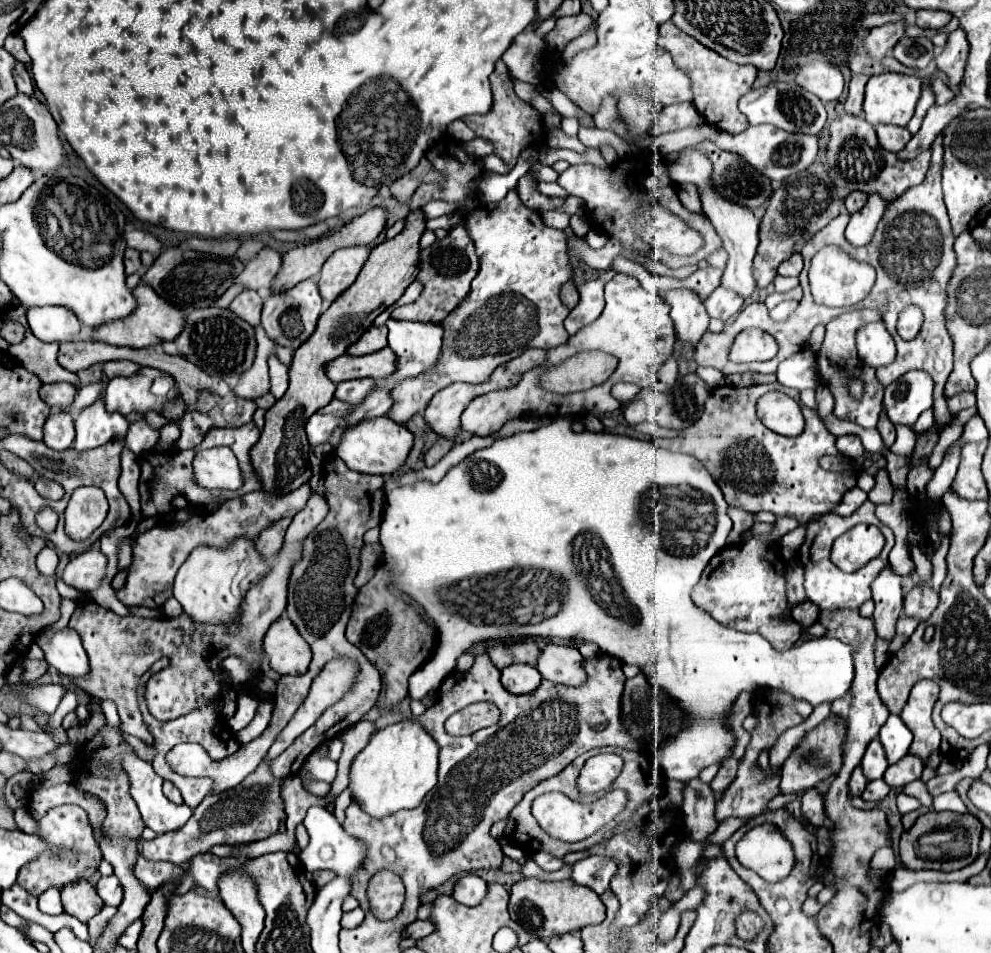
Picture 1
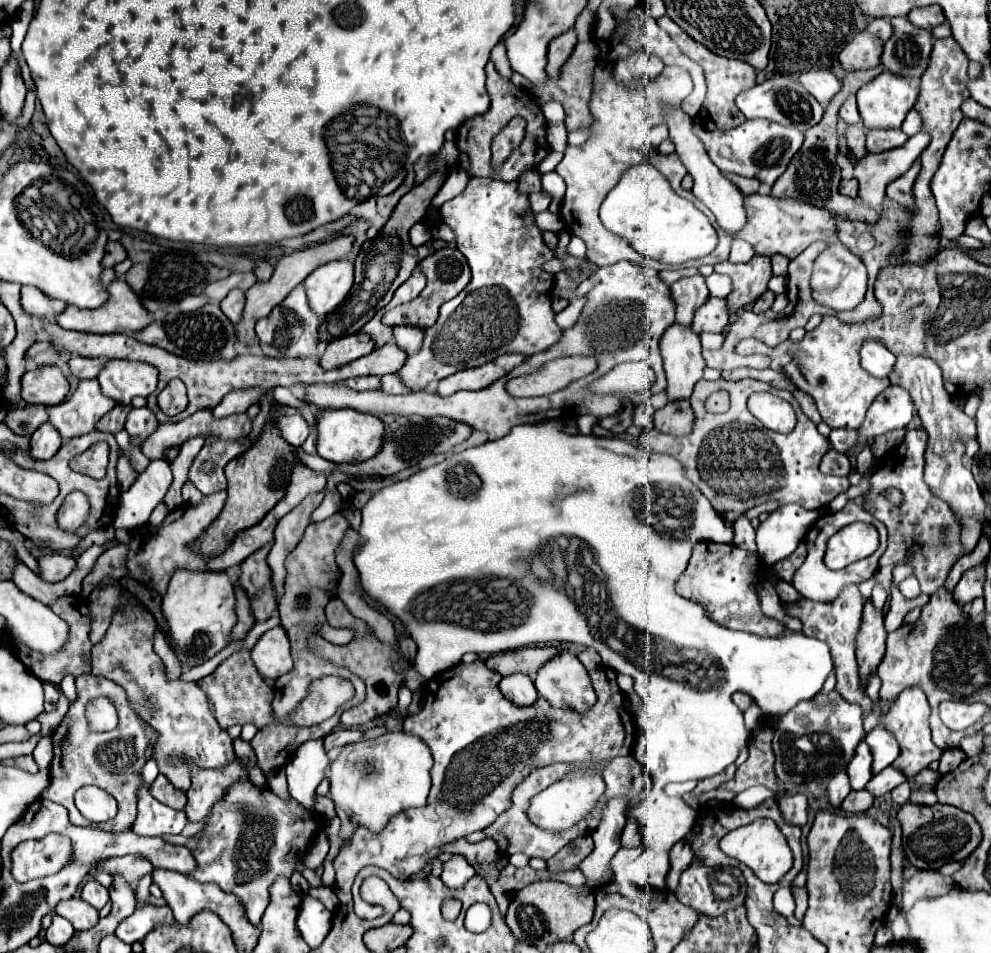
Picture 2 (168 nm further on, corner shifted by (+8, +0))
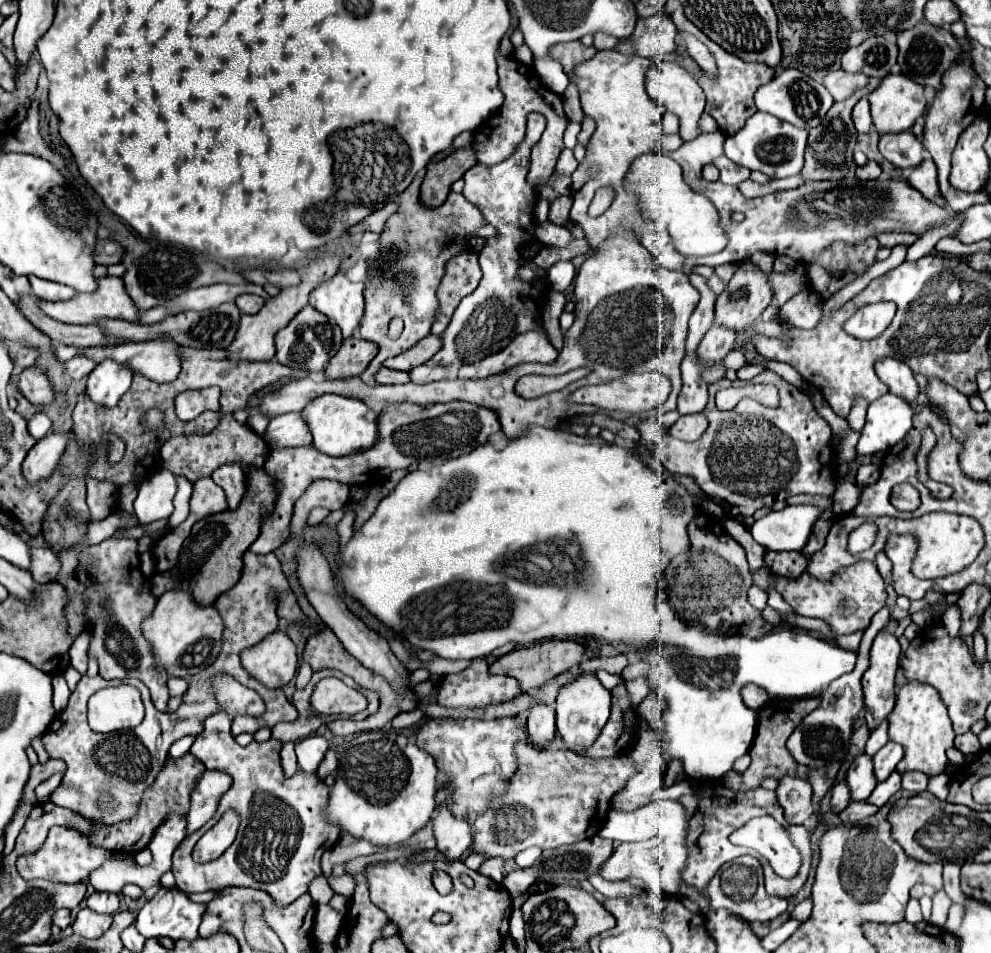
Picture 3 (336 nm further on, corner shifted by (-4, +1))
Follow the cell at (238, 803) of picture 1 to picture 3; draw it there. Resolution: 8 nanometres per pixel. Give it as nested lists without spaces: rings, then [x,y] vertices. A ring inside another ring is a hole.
[[[52,827],[48,833],[48,839],[44,843],[44,847],[36,853],[36,855],[24,855],[16,861],[18,873],[30,881],[30,879],[50,879],[56,883],[78,883],[88,879],[88,875],[98,869],[102,865],[104,859],[108,859],[108,855],[118,855],[118,853],[110,853],[102,847],[94,847],[90,845],[82,835],[78,835],[78,831],[74,829],[66,829],[66,827]]]

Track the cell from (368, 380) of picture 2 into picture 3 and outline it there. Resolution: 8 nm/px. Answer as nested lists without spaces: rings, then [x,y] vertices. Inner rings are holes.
[[[382,367],[376,375],[376,383],[382,383],[382,385],[396,385],[396,383],[408,383],[408,381],[410,381],[410,373],[394,371],[388,367]]]

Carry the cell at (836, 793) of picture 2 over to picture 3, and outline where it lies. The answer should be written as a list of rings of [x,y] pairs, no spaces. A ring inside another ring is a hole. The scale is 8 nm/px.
[[[840,781],[834,785],[834,789],[830,793],[830,807],[834,813],[840,813],[848,807],[848,803],[850,803],[850,791],[848,791],[846,783]]]

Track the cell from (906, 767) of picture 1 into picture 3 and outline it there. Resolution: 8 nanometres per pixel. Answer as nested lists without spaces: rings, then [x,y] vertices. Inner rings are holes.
[[[894,771],[886,781],[876,785],[872,795],[868,797],[868,803],[874,803],[876,807],[882,807],[898,789],[900,789],[900,773]]]

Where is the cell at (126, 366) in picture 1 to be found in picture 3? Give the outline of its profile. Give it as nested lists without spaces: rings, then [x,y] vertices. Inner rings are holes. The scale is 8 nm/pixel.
[[[74,357],[66,361],[66,371],[72,379],[82,379],[84,375],[90,375],[90,371],[96,367],[96,363],[88,357]]]

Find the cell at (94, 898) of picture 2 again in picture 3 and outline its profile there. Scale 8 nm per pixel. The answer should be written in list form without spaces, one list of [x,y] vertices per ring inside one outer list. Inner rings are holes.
[[[92,893],[88,899],[86,899],[86,905],[96,911],[96,913],[108,913],[108,915],[114,915],[120,907],[120,897],[116,893]]]

